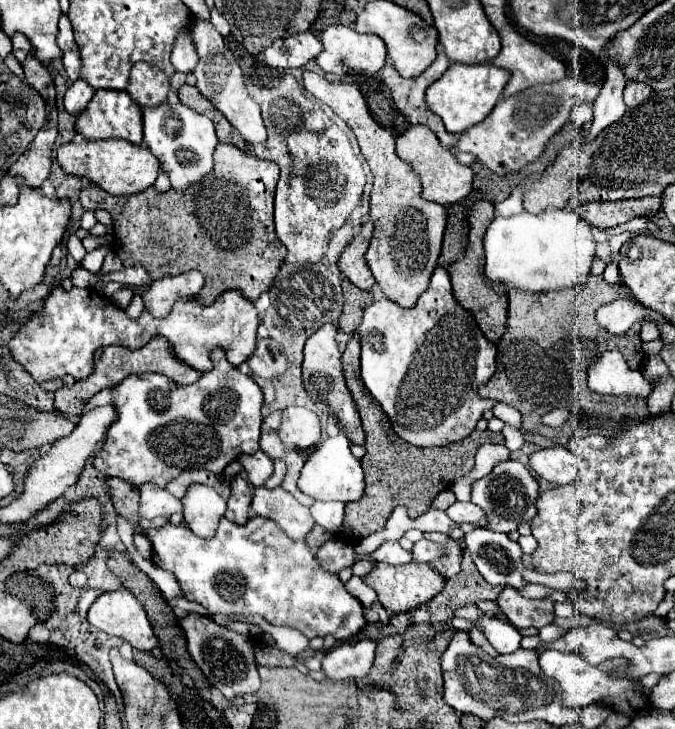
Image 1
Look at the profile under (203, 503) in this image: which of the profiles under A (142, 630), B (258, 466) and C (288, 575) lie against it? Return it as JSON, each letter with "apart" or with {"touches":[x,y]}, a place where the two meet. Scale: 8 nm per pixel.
{"A":"apart","B":"apart","C":{"touches":[199,535]}}

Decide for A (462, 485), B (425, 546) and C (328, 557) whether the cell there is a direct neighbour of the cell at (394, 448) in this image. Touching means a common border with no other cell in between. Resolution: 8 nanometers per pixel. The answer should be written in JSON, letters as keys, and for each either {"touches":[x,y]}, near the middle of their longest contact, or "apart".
{"A":{"touches":[456,478]},"B":"apart","C":{"touches":[343,539]}}

